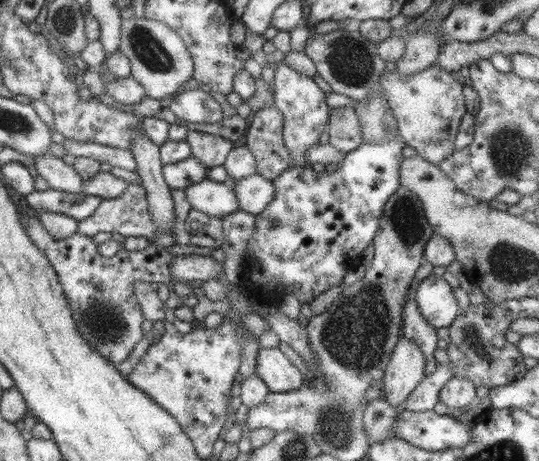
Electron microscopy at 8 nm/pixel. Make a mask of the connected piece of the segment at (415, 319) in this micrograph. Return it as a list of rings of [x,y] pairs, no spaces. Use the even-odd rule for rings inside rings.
[[[415,286],[408,287],[408,295],[406,302],[402,307],[402,328],[401,335],[407,339],[413,340],[423,353],[425,361],[433,361],[433,351],[435,351],[437,343],[436,327],[433,327],[421,315],[416,301],[414,300]]]

